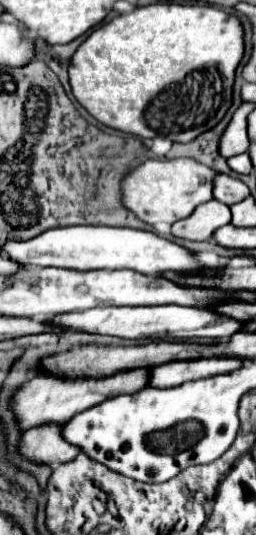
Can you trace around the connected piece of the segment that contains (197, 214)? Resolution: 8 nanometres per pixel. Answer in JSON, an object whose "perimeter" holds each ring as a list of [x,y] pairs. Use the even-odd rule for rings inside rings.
{"perimeter":[[[209,200],[197,206],[197,210],[189,218],[177,220],[171,226],[171,234],[183,240],[205,242],[213,236],[213,230],[225,224],[229,224],[229,206],[217,200]]]}

